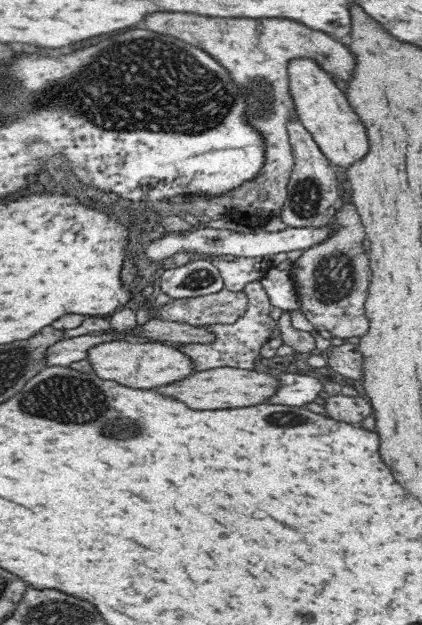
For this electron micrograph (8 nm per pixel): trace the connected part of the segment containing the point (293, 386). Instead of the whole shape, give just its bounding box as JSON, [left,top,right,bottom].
[268,373,324,407]

